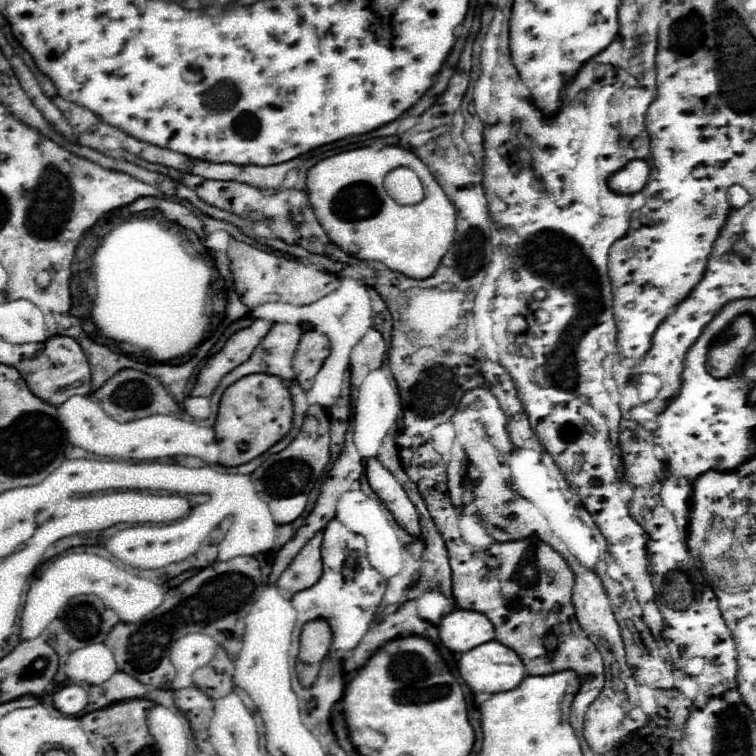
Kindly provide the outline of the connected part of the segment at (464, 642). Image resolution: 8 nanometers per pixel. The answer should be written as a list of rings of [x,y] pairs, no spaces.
[[[452,610],[438,624],[440,640],[452,652],[468,652],[484,642],[494,640],[494,626],[474,610]]]

